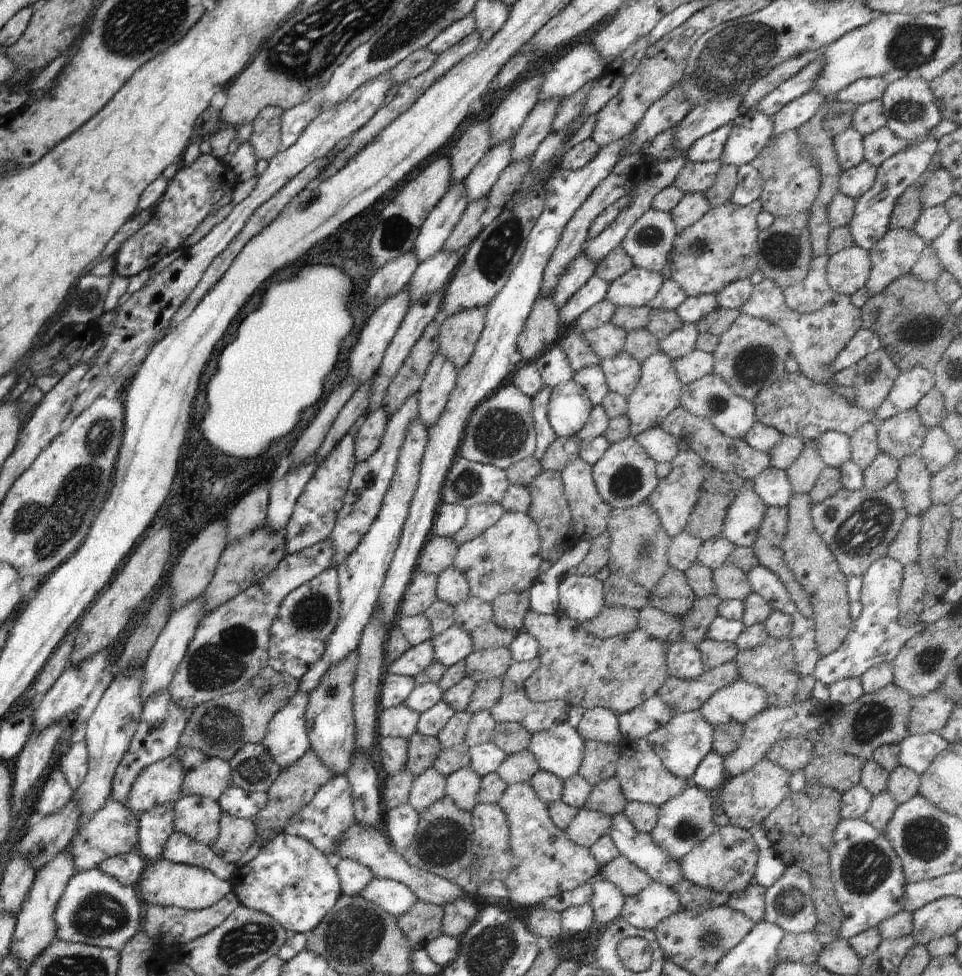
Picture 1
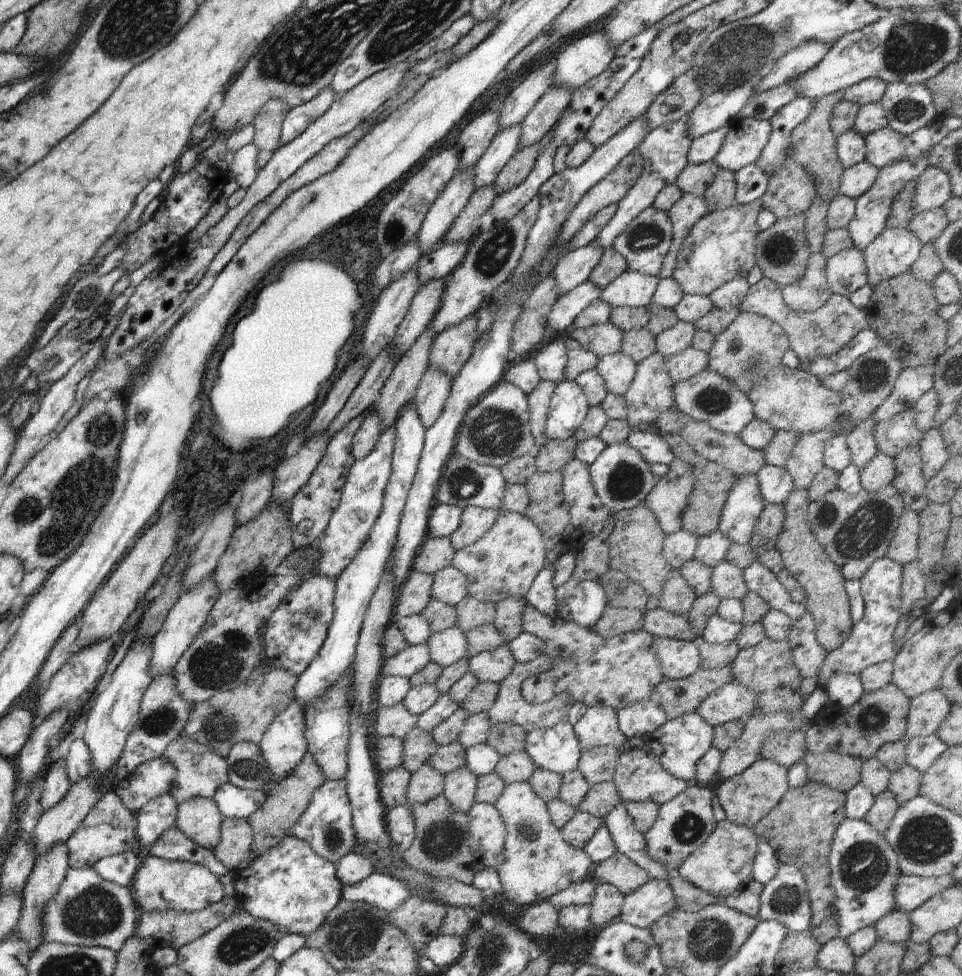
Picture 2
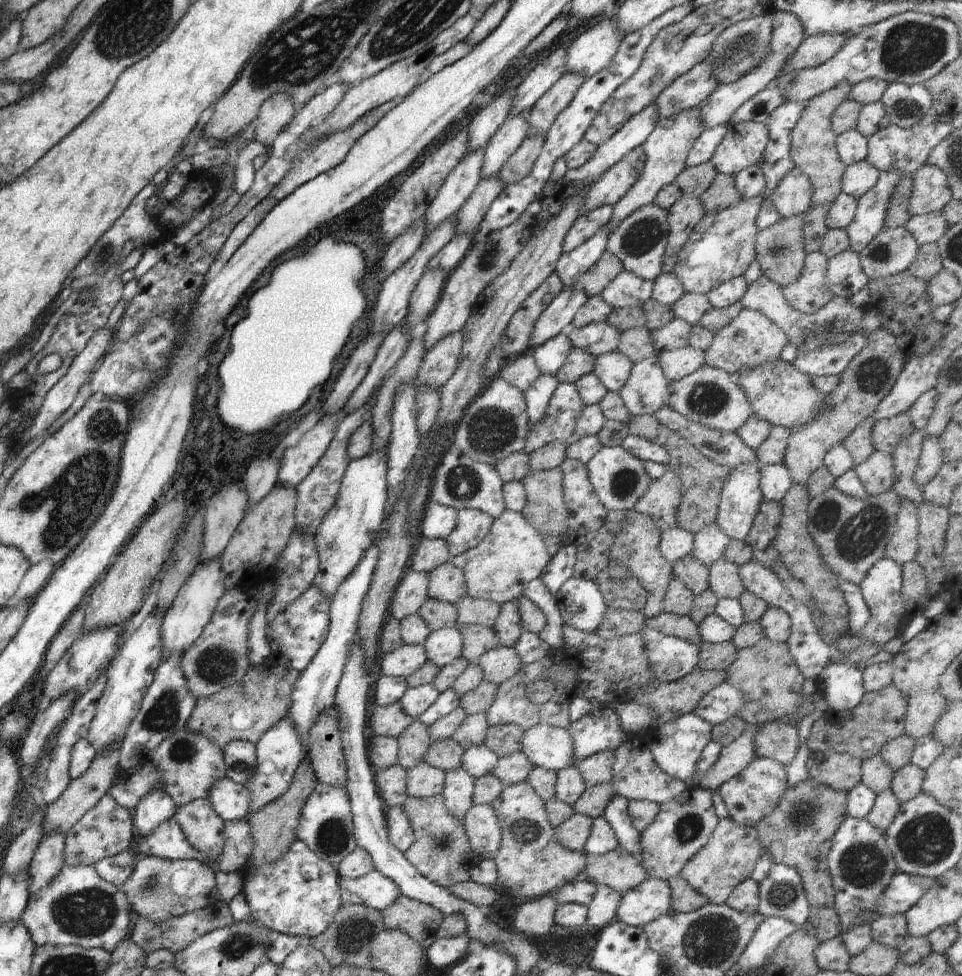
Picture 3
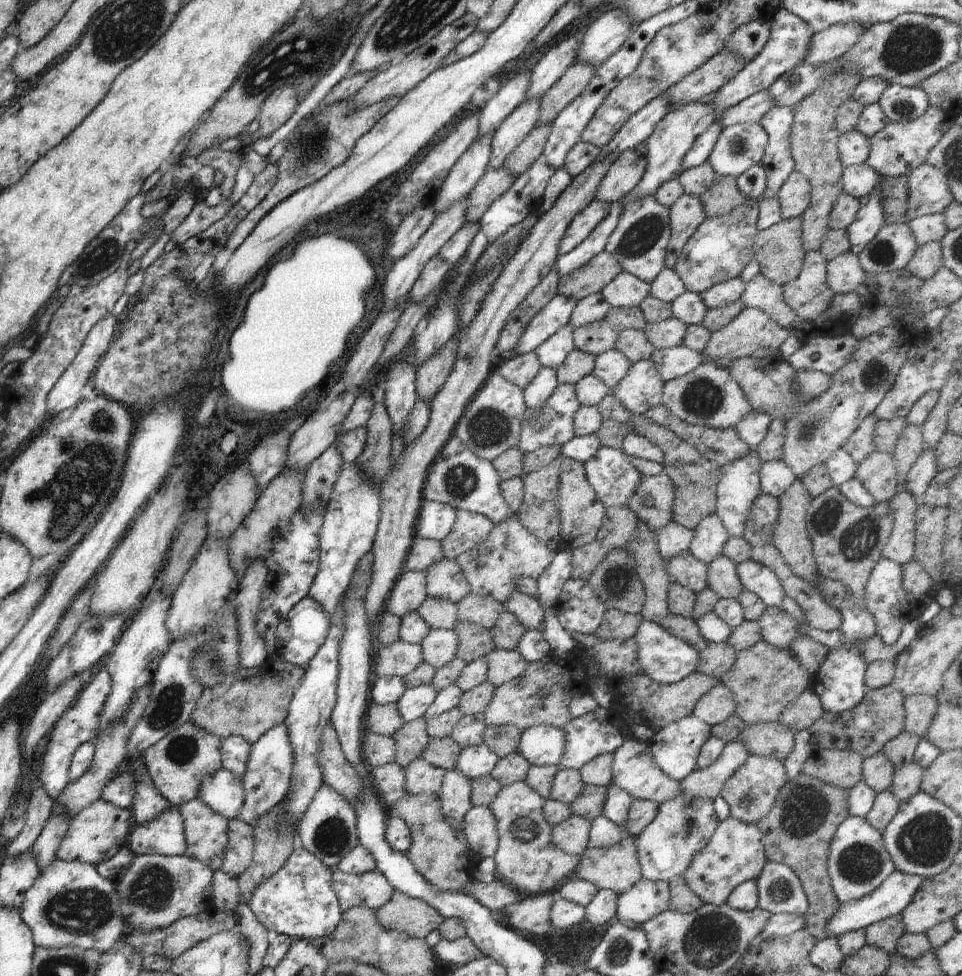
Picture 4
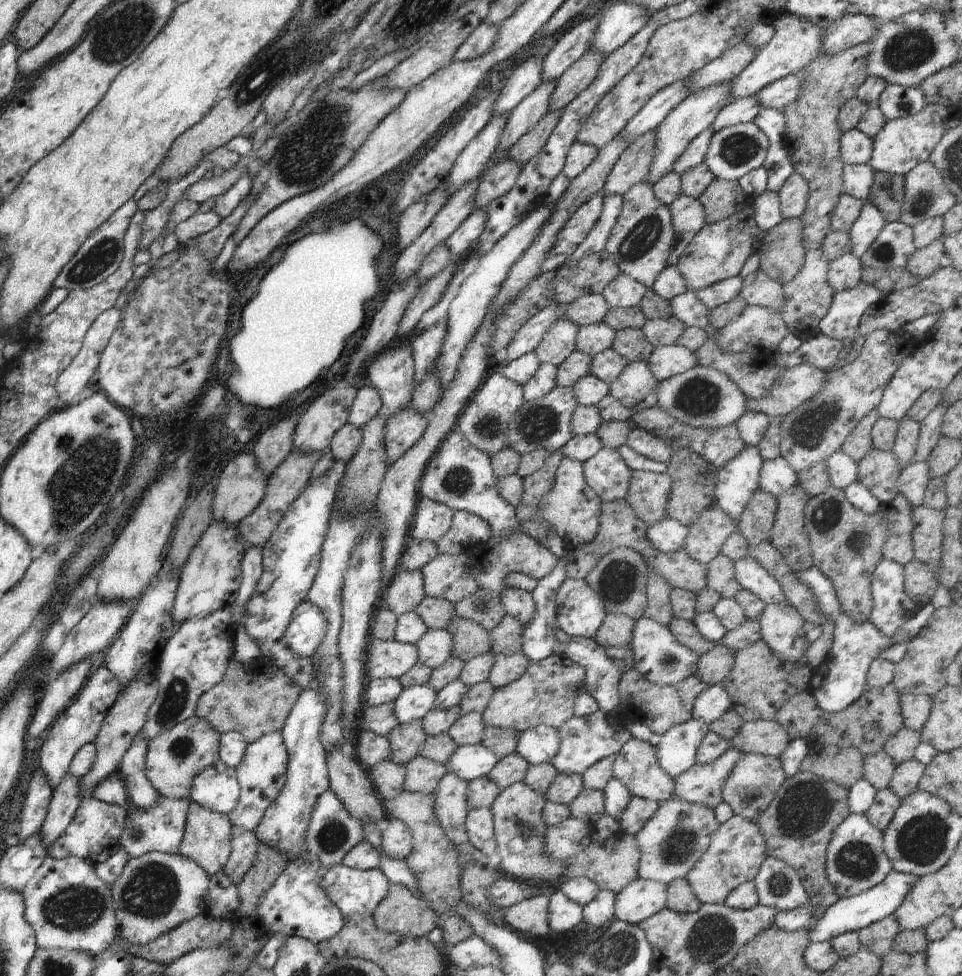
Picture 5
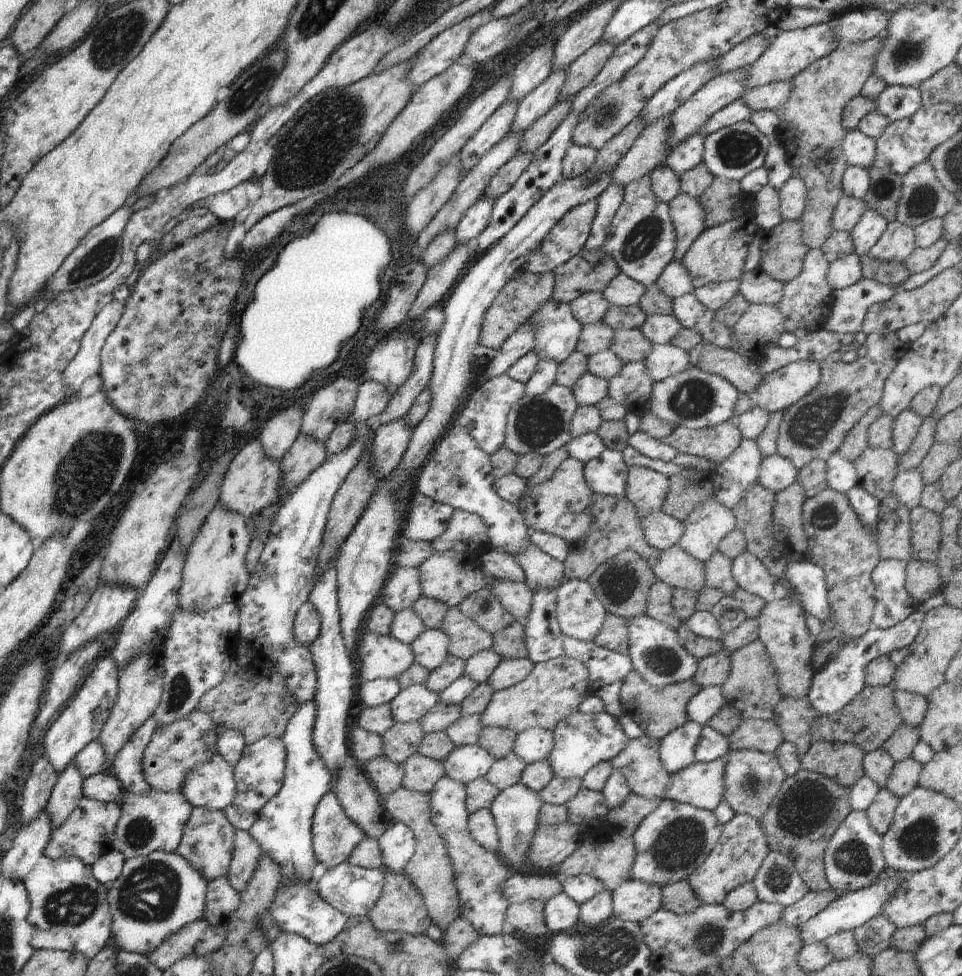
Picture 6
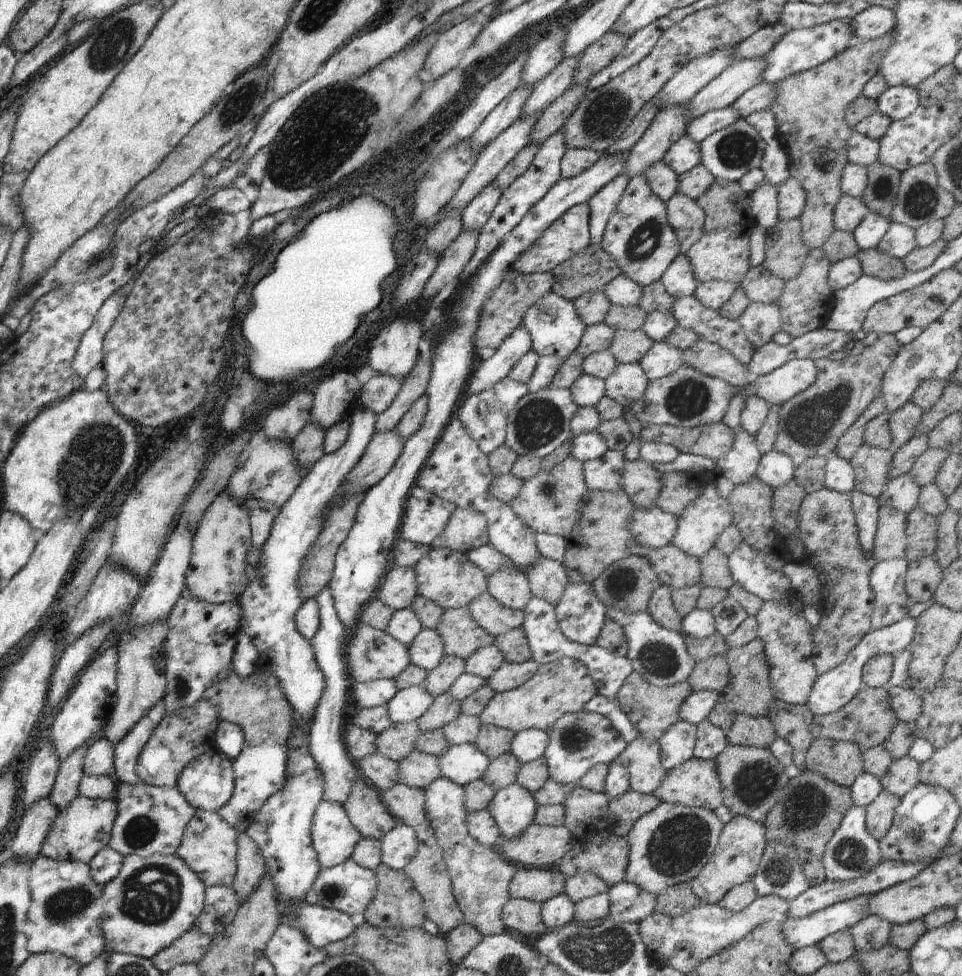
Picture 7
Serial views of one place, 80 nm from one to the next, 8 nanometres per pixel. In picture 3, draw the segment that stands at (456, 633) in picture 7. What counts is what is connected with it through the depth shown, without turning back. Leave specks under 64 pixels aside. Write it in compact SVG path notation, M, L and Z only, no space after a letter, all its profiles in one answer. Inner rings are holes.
M460 625L458 626L458 630L464 642L461 657L468 660L469 664L476 663L476 660L478 660L482 654L501 646L493 628L483 625Z

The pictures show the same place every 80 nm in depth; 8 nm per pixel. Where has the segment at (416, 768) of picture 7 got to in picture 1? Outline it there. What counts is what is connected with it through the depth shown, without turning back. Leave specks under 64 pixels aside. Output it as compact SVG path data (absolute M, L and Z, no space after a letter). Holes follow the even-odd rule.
M434 768L415 778L408 804L418 813L428 810L434 802L446 796L446 780Z

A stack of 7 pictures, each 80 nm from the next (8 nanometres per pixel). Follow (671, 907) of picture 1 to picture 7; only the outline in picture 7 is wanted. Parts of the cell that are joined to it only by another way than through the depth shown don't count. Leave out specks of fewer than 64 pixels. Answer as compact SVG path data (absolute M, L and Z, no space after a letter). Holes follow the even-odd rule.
M625 880L609 887L609 917L613 921L639 923L655 912L657 896Z

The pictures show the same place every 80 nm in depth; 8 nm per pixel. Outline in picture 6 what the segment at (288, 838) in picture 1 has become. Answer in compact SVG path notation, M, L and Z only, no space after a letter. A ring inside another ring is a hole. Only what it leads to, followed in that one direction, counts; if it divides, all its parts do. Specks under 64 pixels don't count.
M282 882L279 893L269 906L269 911L280 930L299 934L315 945L323 947L346 928L348 916L324 902L318 892L312 894L307 884L286 885ZM311 896L313 897L311 898Z

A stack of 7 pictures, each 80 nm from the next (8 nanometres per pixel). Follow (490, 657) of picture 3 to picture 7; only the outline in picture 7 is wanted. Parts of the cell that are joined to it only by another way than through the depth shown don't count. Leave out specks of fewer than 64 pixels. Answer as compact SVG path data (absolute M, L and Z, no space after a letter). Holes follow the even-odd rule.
M533 658L521 663L509 663L504 661L486 684L495 692L501 693L514 690L528 682L539 669L539 662Z

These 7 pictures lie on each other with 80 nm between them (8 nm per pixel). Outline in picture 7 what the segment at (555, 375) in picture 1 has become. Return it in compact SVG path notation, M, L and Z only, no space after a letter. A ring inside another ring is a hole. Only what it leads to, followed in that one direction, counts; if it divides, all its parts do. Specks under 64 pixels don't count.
M552 292L537 300L526 311L522 319L522 326L530 334L532 350L536 354L539 356L556 355L563 359L568 358L578 348L586 328L573 301Z

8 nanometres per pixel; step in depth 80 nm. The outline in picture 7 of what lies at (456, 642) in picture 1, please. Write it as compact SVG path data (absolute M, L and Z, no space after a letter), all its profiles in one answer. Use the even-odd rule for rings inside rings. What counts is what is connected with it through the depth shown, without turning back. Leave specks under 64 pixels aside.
M422 629L408 646L410 662L418 668L435 669L444 654L444 643L436 629Z

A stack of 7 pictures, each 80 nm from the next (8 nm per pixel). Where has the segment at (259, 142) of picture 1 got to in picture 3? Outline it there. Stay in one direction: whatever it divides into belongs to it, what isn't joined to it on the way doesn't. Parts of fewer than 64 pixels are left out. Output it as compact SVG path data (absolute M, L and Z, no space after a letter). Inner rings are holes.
M278 94L268 98L261 105L258 116L253 121L256 126L254 141L271 148L283 128L294 118L295 112L296 109L288 94Z

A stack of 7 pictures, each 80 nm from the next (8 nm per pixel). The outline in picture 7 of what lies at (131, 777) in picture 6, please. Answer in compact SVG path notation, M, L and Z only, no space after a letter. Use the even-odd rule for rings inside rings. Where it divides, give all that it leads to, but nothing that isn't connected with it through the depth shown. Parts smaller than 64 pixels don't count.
M162 699L157 700L156 704L115 744L114 777L117 781L131 785L142 781L136 772L138 755L158 723L166 716L165 713L165 702Z

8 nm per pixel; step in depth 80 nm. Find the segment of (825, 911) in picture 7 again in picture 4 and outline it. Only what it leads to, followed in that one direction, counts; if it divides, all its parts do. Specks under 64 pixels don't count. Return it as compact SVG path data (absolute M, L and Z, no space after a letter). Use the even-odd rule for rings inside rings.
M895 871L890 874L890 877L872 894L856 900L856 902L848 902L848 904L841 904L840 908L836 910L836 914L828 920L826 930L828 930L828 937L840 937L846 932L854 930L866 929L872 924L881 922L886 918L899 916L906 910L912 898L920 890L925 882L924 877L917 875L905 874Z

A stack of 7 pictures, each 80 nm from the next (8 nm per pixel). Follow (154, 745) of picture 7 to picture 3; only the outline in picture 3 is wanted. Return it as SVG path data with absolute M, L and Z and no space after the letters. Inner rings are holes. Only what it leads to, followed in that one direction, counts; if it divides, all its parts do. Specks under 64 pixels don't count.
M186 727L166 738L149 758L152 766L156 766L160 772L161 790L172 798L177 808L195 799L208 798L212 784L225 777L223 759L223 752L216 744L212 744L202 734L186 730Z

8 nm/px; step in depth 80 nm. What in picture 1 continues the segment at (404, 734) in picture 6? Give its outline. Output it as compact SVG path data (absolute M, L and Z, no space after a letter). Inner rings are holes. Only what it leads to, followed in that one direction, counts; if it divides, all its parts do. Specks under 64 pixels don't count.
M416 732L408 744L408 769L413 777L418 778L432 768L442 750L442 744L437 737L428 737Z

